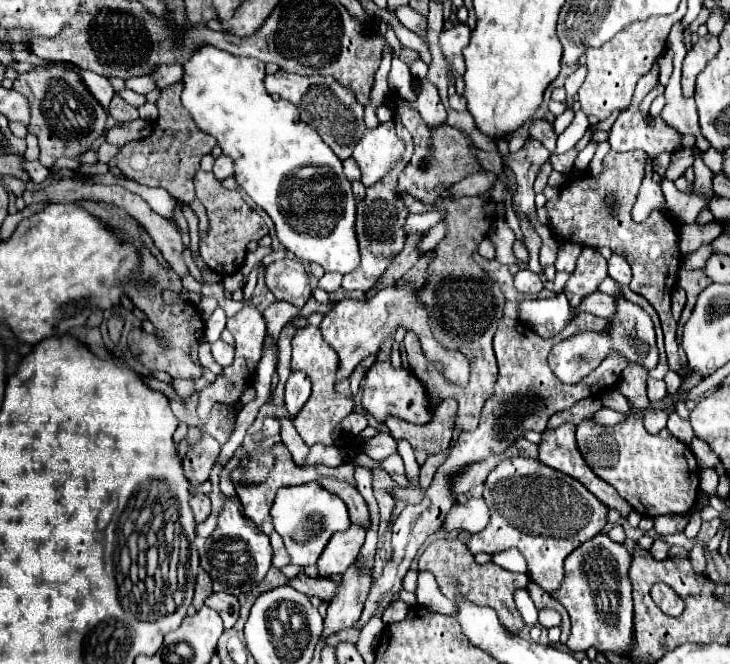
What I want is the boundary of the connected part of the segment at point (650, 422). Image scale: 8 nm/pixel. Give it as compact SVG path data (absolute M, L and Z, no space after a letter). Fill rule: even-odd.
M649 411L649 413L645 413L645 417L643 417L643 425L645 425L645 429L647 429L649 433L659 433L661 429L665 429L667 417L669 417L667 411Z

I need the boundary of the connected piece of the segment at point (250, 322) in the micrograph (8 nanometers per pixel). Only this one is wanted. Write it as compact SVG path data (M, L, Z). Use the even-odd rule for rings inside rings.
M243 307L237 315L233 315L229 321L227 321L227 329L233 333L235 337L235 359L229 367L223 367L221 375L215 377L215 381L211 381L207 387L203 387L201 391L197 391L199 395L199 403L197 403L197 417L199 417L199 423L197 427L191 427L189 433L187 433L187 445L193 447L199 443L201 435L203 435L203 427L207 425L209 421L209 415L211 415L211 409L215 403L223 403L223 405L233 405L235 401L241 399L243 391L247 387L253 385L253 379L255 379L255 369L257 369L257 363L261 359L261 349L263 349L263 339L265 339L265 319L263 315L255 309L255 307Z

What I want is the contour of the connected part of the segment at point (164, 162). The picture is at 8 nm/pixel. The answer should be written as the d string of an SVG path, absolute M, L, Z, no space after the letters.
M177 81L165 89L161 89L159 93L159 99L157 99L157 109L159 109L159 117L153 121L153 131L149 137L145 139L139 139L139 141L131 141L127 145L123 145L123 149L119 151L119 155L115 159L109 161L109 165L117 165L129 179L141 183L141 185L147 185L147 187L163 187L165 191L169 191L177 201L189 205L191 201L195 201L195 187L193 187L193 177L195 173L199 171L199 161L205 153L211 153L211 149L217 145L215 137L211 135L205 135L203 131L199 131L195 125L193 125L193 119L189 117L189 111L181 105L181 95L183 91L183 81Z

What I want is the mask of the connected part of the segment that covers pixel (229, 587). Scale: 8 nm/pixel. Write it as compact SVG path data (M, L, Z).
M221 495L221 499L223 499L223 507L217 515L217 527L205 539L205 545L199 549L201 567L209 573L209 577L213 577L213 591L225 591L225 593L233 593L233 595L249 593L251 589L255 589L261 583L267 569L271 567L273 551L269 545L269 537L265 533L261 533L261 529L257 529L243 515L239 497L229 499L225 495Z

